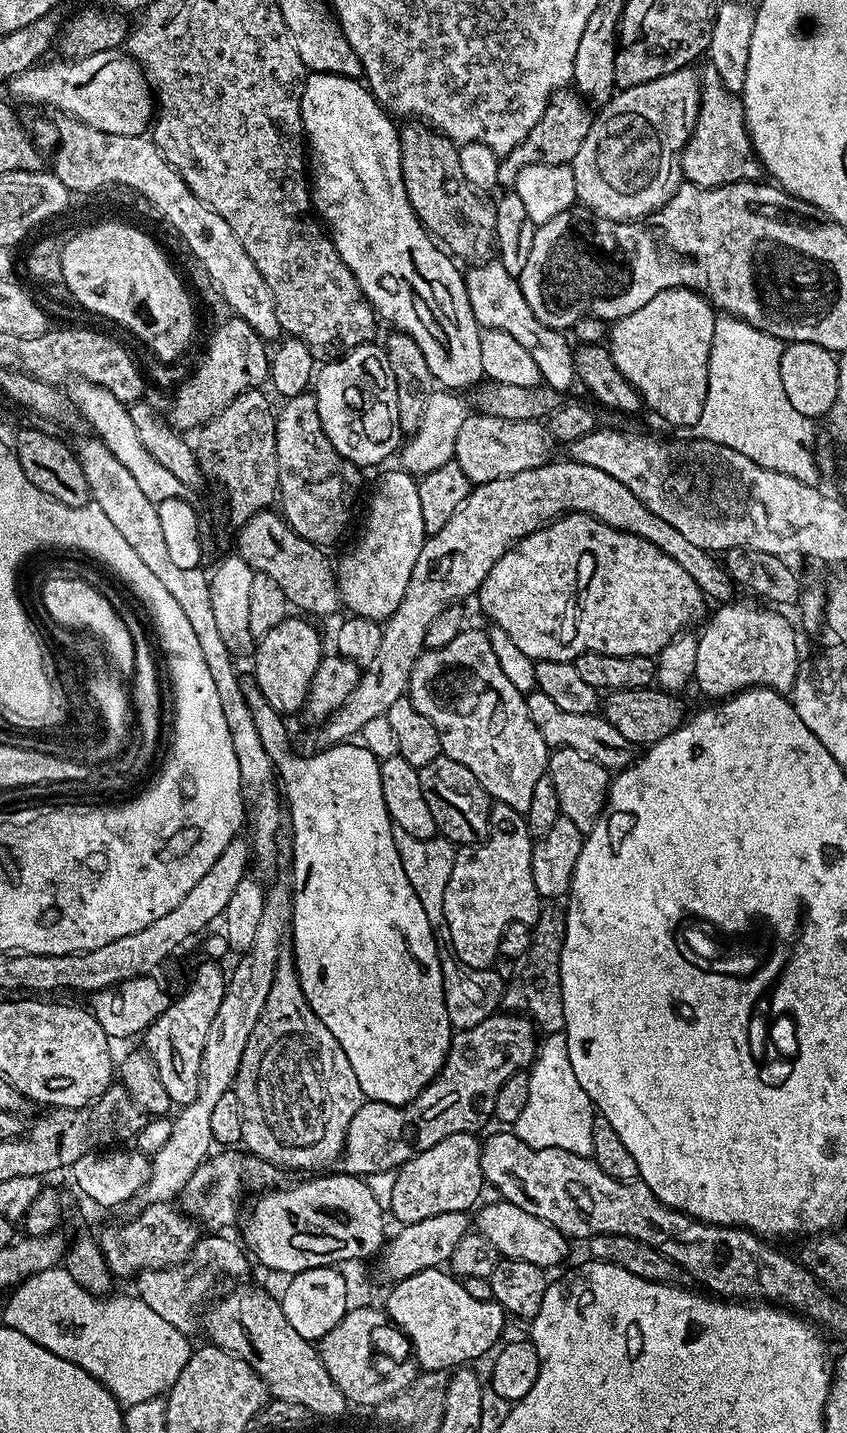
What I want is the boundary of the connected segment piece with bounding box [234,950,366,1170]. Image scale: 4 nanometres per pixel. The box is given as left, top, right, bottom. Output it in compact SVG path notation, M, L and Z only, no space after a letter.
M281 951L278 958L274 983L266 997L266 1006L262 1006L258 1026L254 1026L250 1042L246 1042L234 1091L238 1102L242 1102L242 1144L251 1155L275 1164L280 1170L324 1170L331 1160L332 1163L339 1161L344 1151L344 1139L350 1126L350 1118L358 1114L366 1097L362 1086L358 1086L358 1078L354 1078L354 1066L350 1066L346 1050L342 1050L338 1038L334 1038L334 1034L330 1034L330 1030L322 1026L322 1018L318 1018L310 1002L306 1002L306 994L302 994L302 982L296 973L296 962L291 951Z

